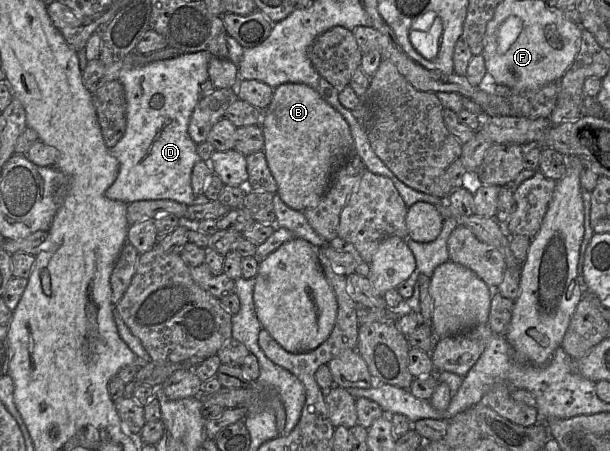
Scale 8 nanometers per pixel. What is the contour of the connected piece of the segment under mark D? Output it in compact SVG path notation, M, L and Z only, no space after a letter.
M205 51L184 53L120 72L118 80L126 95L127 126L123 137L110 149L119 162L119 173L105 192L107 198L126 204L140 200L173 200L186 205L197 202L199 197L193 193L191 174L200 158L197 144L189 136L188 126L194 108L201 99L201 85L209 79L208 65L212 57L211 53Z

